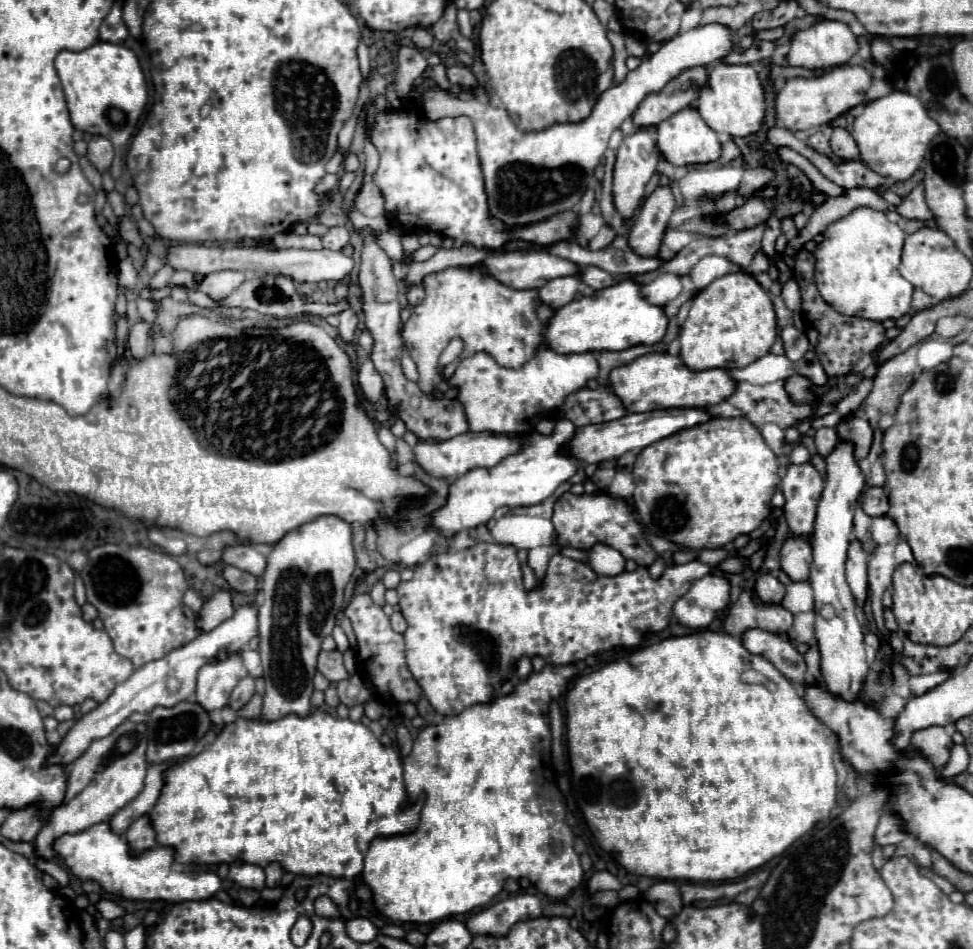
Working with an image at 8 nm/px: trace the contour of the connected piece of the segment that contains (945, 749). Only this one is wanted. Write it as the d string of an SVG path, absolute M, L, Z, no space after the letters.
M935 725L915 731L911 737L911 747L921 751L935 765L935 769L941 771L949 761L949 753L951 753L949 747L953 747L953 741L945 727Z

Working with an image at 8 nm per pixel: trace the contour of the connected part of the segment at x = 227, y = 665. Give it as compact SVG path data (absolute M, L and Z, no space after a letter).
M231 653L223 661L207 663L197 677L197 703L207 711L217 711L227 705L233 687L245 677L247 671L241 661L241 653Z

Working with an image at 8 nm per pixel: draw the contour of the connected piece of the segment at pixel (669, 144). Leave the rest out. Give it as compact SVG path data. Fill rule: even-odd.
M695 107L681 109L673 117L657 125L657 147L661 149L663 157L673 165L709 163L709 161L717 161L721 155L721 143L717 139L717 133L703 121L703 117Z

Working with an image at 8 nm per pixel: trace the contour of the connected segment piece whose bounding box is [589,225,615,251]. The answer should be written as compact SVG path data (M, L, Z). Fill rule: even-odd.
M607 225L589 241L589 249L591 251L599 251L599 249L603 249L603 247L607 247L611 241L615 239L615 231L613 229L609 229Z

